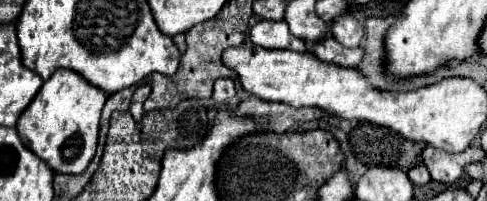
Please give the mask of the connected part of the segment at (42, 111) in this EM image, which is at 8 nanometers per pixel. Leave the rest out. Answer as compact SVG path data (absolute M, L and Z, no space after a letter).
M57 70L57 74L51 74L49 80L43 82L41 90L33 98L33 102L25 108L17 122L17 132L29 150L33 150L47 166L55 172L63 174L81 174L91 158L95 156L97 148L97 134L99 134L99 116L103 110L103 104L107 100L107 94L101 94L95 86L89 86L81 74L73 74L71 70Z

